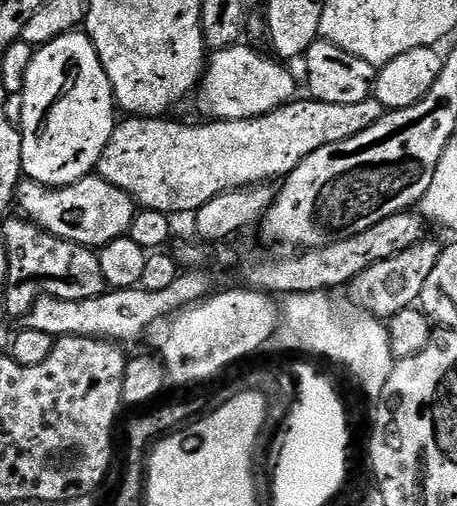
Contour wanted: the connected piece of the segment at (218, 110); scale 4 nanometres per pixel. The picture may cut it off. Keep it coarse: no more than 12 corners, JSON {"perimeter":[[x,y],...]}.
{"perimeter":[[212,51],[198,88],[213,120],[253,119],[297,98],[283,62]]}

